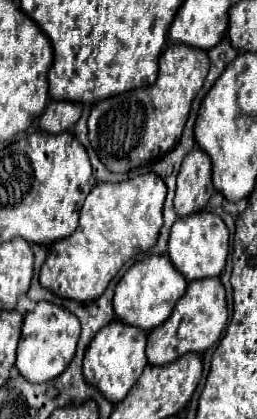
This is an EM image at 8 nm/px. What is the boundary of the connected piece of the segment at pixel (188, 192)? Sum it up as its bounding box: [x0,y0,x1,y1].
[174,148,214,216]

